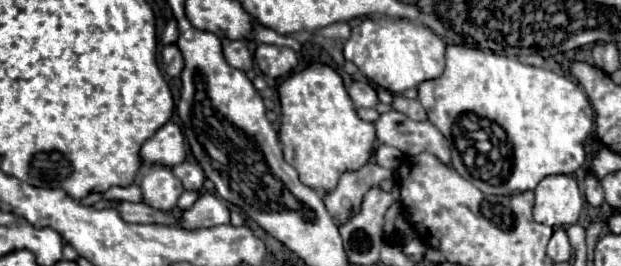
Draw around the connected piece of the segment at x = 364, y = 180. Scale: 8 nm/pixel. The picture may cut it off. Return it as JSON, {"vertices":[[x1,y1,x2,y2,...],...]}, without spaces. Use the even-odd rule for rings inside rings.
{"vertices":[[368,162,354,172,344,172,342,178,338,180,334,192,322,192,320,196,326,204,326,210,330,212,332,220,340,226,358,212,362,196,372,186,380,184,386,178,392,178,392,170,386,170,374,162]]}

